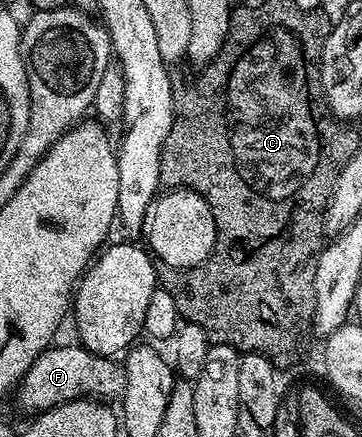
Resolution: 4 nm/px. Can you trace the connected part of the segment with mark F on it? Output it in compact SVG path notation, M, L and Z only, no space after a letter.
M53 344L40 353L34 364L30 364L23 380L20 381L18 395L20 394L20 402L26 409L39 412L73 402L76 398L91 396L96 400L119 399L124 393L125 384L123 365L115 357L97 356L79 344Z

